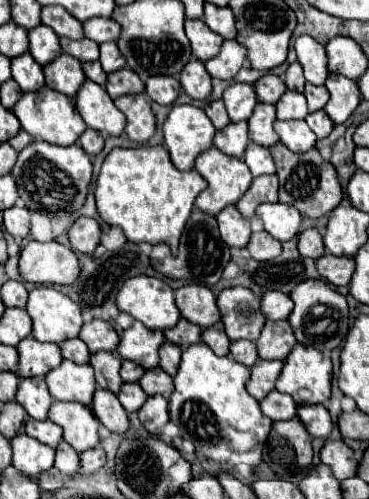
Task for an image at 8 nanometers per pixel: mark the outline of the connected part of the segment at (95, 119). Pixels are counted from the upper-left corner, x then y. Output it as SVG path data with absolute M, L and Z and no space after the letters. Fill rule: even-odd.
M85 80L75 96L75 106L85 124L107 136L121 136L125 130L125 114L117 110L103 86Z

